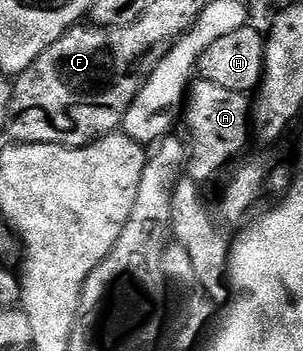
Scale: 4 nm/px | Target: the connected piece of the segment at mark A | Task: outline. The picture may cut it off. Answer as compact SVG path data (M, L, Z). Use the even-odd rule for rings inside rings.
M204 78L192 81L185 99L186 177L197 183L206 184L210 178L217 177L246 148L247 141L250 143L253 138L251 104L252 99L241 92L220 88L218 84L209 84L209 80Z

